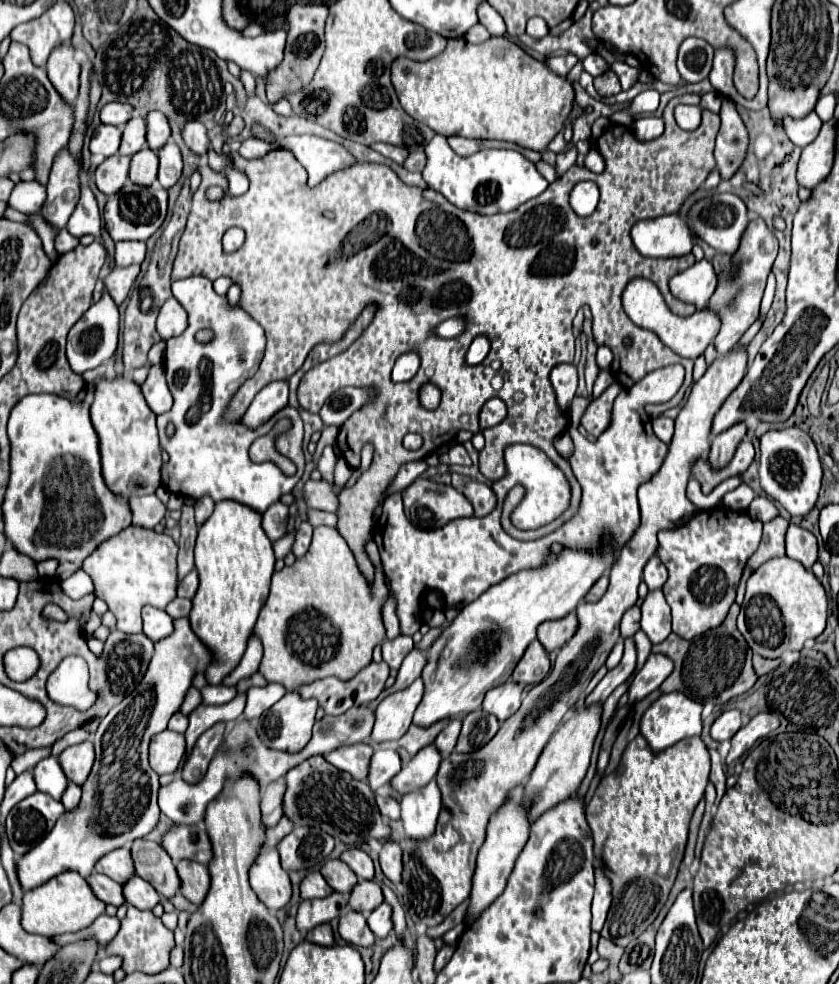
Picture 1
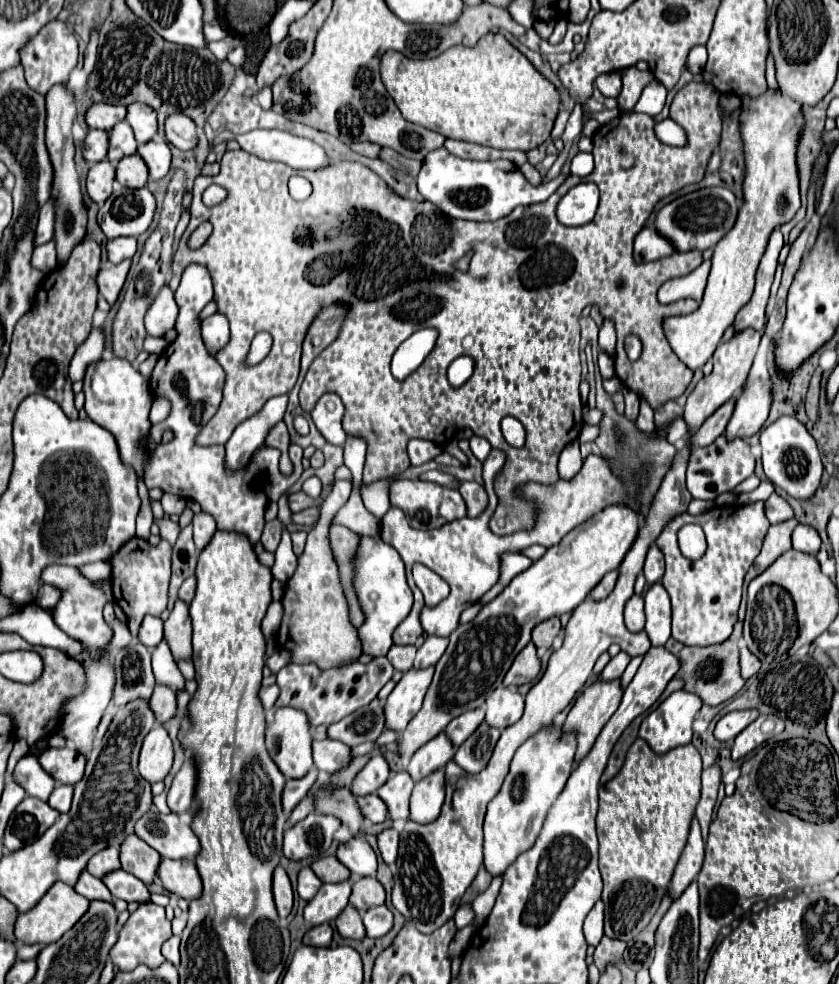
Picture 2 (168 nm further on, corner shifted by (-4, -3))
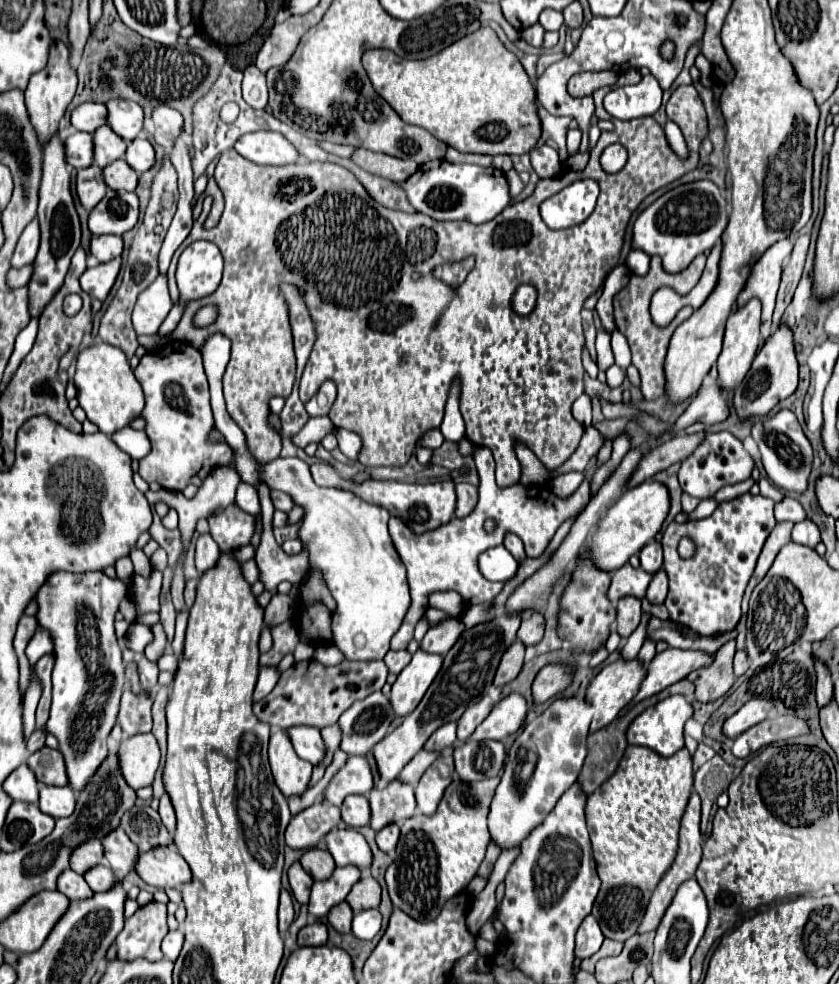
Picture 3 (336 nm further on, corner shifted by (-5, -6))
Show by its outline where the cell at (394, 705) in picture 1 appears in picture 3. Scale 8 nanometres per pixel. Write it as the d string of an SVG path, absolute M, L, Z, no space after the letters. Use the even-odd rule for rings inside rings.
M421 650L413 654L413 660L397 676L397 682L393 684L393 690L389 696L395 716L407 716L417 708L429 684L437 676L441 662L443 662L443 656L437 656L437 654L425 654Z

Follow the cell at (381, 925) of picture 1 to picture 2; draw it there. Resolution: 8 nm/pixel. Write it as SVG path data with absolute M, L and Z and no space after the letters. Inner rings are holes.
M380 905L380 907L370 907L364 913L362 921L364 921L364 927L366 927L366 937L376 939L376 937L386 935L392 929L394 917L392 917L392 913L388 911L386 905Z

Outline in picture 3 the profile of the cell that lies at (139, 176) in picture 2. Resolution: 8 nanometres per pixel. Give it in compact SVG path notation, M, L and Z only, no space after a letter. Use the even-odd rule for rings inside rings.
M115 160L109 166L105 166L103 178L105 178L109 188L129 190L129 192L133 192L137 188L137 182L139 182L137 172L133 172L133 168L125 160Z

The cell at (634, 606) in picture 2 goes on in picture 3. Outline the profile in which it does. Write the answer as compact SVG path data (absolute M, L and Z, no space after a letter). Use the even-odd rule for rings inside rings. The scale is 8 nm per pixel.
M625 596L619 600L617 604L617 632L619 636L627 638L631 636L631 632L639 626L643 616L643 608L641 608L641 600L635 596Z

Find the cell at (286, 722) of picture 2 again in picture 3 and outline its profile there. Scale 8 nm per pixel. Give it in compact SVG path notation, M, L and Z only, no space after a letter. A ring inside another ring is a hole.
M285 730L271 732L269 764L273 778L285 796L303 794L309 788L313 766L297 756Z

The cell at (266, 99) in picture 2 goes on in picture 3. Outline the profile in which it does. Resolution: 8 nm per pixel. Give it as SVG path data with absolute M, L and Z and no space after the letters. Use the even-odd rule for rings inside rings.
M249 66L243 78L243 98L249 106L263 110L267 106L267 84L265 74L257 70L257 66Z

